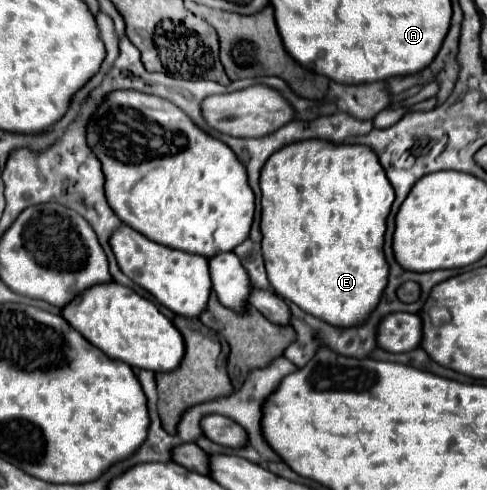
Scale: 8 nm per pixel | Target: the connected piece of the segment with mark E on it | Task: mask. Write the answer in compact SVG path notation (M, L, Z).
M309 139L307 143L293 143L291 147L283 147L283 151L277 151L267 159L267 167L261 171L261 231L263 231L263 259L267 267L267 277L277 295L283 299L299 305L303 311L311 313L313 317L323 319L325 323L333 327L355 327L361 325L369 315L375 311L375 307L381 301L381 295L387 287L389 277L389 265L383 255L383 235L385 235L385 221L391 211L391 205L395 201L393 187L389 179L385 177L383 167L379 167L379 159L375 159L375 153L369 147L363 145L335 145L335 143L319 143L319 139Z

